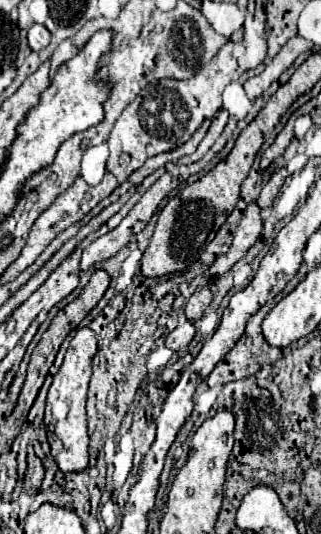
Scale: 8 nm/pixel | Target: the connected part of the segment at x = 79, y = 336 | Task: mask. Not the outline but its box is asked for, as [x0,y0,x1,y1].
[44,328,96,472]

